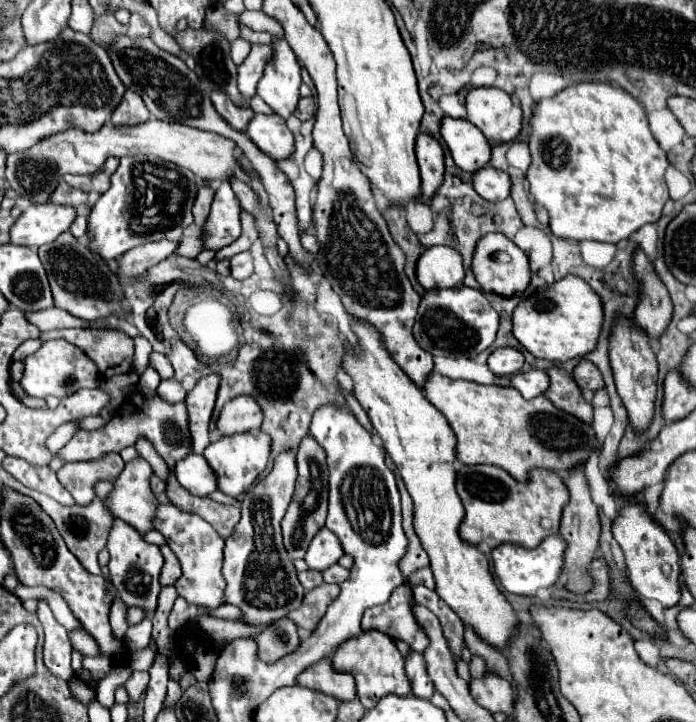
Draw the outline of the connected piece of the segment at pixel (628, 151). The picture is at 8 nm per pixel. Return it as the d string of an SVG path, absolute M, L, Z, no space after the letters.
M587 81L587 83L577 83L577 85L571 85L571 87L565 87L555 97L537 101L537 107L533 109L533 117L531 117L529 149L531 149L531 157L533 157L533 161L527 169L529 193L533 195L535 205L547 209L549 227L551 227L553 235L557 235L557 237L569 237L569 239L575 239L575 241L595 239L595 241L605 241L605 243L619 243L621 239L627 239L633 231L637 231L641 225L655 223L661 217L661 209L669 199L667 183L665 183L665 177L663 177L663 173L669 165L669 159L667 159L665 151L659 147L659 143L653 139L653 135L649 131L649 125L647 125L647 117L643 113L643 107L625 89L615 89L607 83L589 83Z

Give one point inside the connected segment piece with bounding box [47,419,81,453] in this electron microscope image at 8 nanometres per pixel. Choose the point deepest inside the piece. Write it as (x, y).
(65, 432)

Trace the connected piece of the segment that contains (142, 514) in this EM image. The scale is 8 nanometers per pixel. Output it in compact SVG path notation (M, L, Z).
M139 455L135 461L125 463L125 469L115 479L115 489L105 501L109 511L135 527L139 533L153 529L151 521L155 519L155 509L159 499L149 487L149 477L153 475L151 465Z

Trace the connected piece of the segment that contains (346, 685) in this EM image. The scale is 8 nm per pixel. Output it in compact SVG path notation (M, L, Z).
M329 659L319 661L317 665L311 665L307 671L303 671L297 677L297 683L301 683L303 687L315 689L319 693L327 693L329 697L335 697L337 701L353 701L357 697L353 677L335 673L331 669Z

